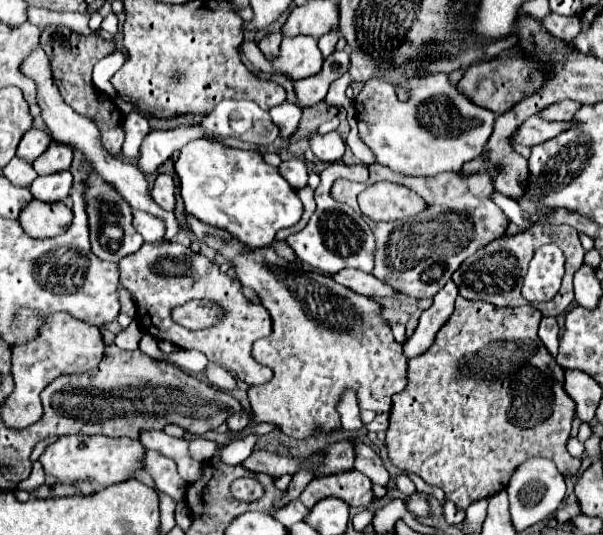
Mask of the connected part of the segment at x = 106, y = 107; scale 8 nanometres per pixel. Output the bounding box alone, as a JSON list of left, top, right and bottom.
[40,26,124,156]

